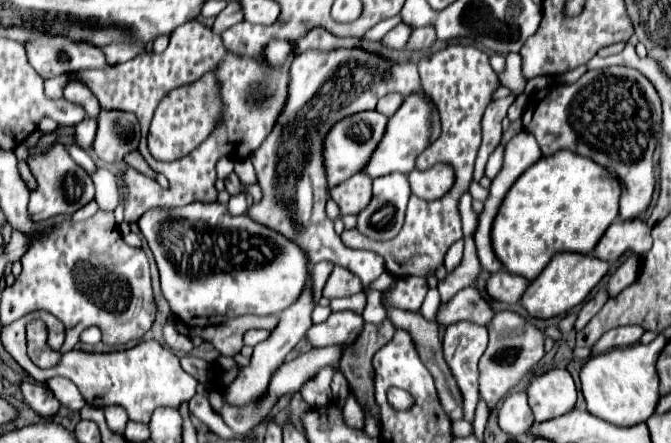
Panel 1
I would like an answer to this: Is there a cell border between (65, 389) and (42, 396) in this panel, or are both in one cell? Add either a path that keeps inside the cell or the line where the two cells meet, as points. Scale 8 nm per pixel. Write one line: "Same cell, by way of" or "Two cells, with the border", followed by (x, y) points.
Two cells, with the border (46, 384), (53, 391), (55, 398), (57, 398), (57, 400), (59, 400), (59, 402), (62, 404), (62, 408)

